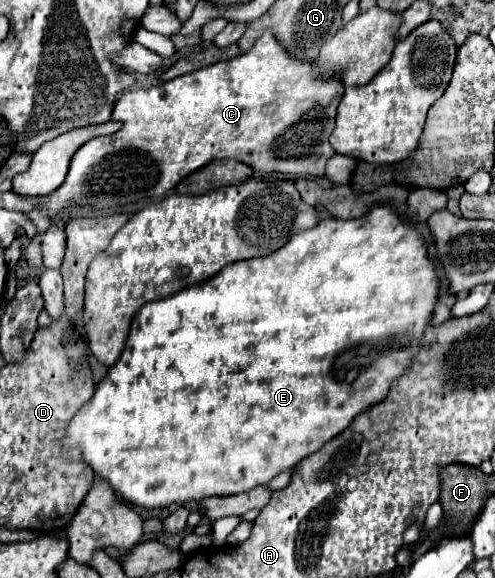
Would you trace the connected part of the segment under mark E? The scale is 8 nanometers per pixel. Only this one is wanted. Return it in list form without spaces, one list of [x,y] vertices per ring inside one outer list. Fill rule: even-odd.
[[[375,206],[361,218],[351,220],[325,218],[315,228],[295,234],[283,248],[269,256],[235,262],[223,268],[223,272],[213,276],[209,282],[195,284],[175,296],[145,304],[131,322],[129,340],[121,358],[113,368],[109,368],[107,378],[97,386],[89,404],[85,404],[71,420],[71,426],[67,426],[63,448],[81,448],[85,462],[97,476],[107,478],[117,496],[143,508],[167,508],[173,502],[185,504],[189,500],[201,502],[207,496],[231,496],[263,486],[277,474],[295,468],[295,464],[311,452],[317,452],[323,444],[327,444],[327,440],[341,434],[357,414],[369,410],[371,404],[379,404],[389,394],[393,380],[411,368],[413,356],[421,348],[423,332],[431,322],[437,298],[439,276],[427,254],[425,238],[413,228],[413,224],[399,218],[391,206]]]

